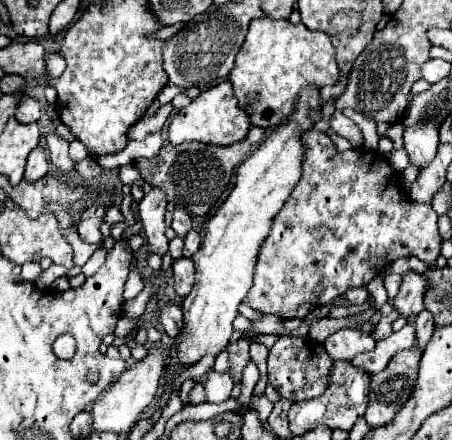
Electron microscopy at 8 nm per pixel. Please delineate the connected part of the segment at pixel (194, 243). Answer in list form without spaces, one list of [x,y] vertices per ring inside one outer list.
[[[190,230],[184,236],[184,258],[192,258],[196,254],[196,250],[200,248],[200,240],[202,240],[202,236],[196,230]]]

